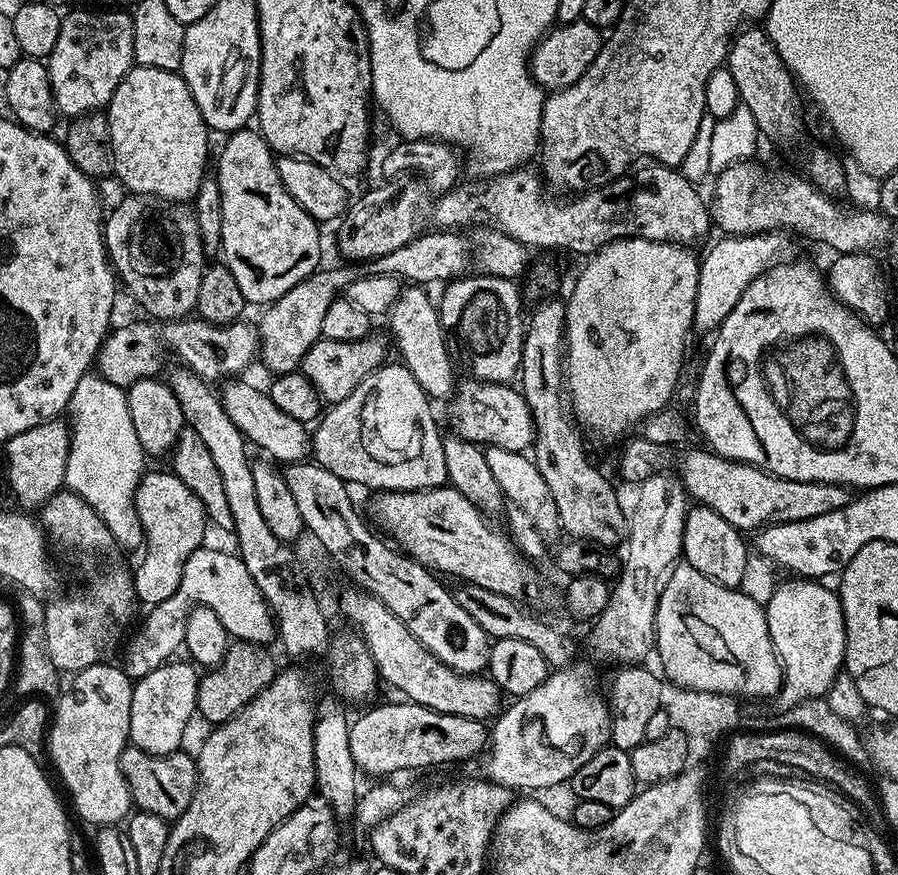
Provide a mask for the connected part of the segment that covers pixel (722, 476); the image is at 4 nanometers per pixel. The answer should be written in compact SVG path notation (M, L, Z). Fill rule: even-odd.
M707 447L692 448L680 456L678 475L684 490L693 501L714 510L730 522L730 526L748 534L773 522L802 522L806 518L818 518L818 514L830 514L830 510L842 510L854 499L851 487L830 482L802 482L775 476L755 464L743 464L726 460Z

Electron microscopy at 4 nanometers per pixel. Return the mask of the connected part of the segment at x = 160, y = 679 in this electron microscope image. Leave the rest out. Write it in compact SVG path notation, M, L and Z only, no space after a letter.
M176 663L160 664L158 670L135 681L132 690L128 738L131 747L146 750L146 754L165 756L181 751L183 744L180 743L184 740L184 731L187 730L192 716L194 720L197 715L196 691L200 685L197 669L191 663Z

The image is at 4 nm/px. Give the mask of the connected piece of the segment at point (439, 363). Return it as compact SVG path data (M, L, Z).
M420 286L401 287L400 296L392 304L386 321L392 327L392 336L396 339L399 359L404 367L414 374L415 381L422 386L431 399L451 397L456 388L452 360L448 357L450 344L446 339L444 327L440 324L440 314L434 300L427 296Z

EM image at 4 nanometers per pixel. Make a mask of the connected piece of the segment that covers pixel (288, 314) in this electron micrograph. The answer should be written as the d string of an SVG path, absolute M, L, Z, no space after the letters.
M438 228L432 231L436 232L422 232L406 246L376 259L359 261L357 264L341 264L342 266L336 268L317 269L302 283L288 290L282 298L273 301L263 311L265 313L256 328L261 362L263 360L265 366L276 376L297 371L306 351L316 340L321 339L322 321L330 303L358 278L394 276L414 284L429 286L432 282L444 284L465 275L472 264L472 246L469 239L467 242L463 233L454 230Z

